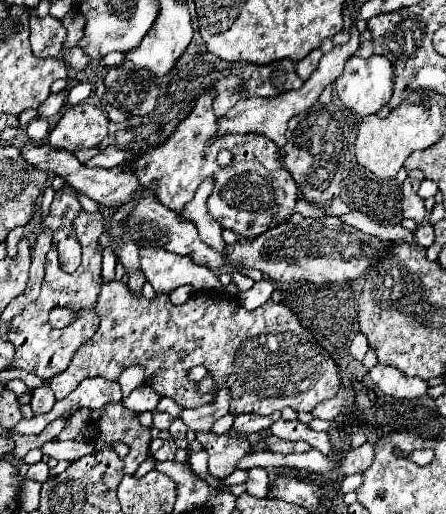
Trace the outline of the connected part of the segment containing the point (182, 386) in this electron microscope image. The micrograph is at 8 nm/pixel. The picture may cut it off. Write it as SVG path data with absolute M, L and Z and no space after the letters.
M105 282L101 288L101 298L97 300L97 312L101 314L99 326L99 344L93 348L81 348L75 354L77 364L69 364L69 368L57 374L49 386L55 392L57 400L63 400L71 394L85 378L101 376L105 380L117 382L121 372L127 366L141 366L145 370L145 384L151 386L159 396L173 398L181 408L199 408L203 404L215 402L215 394L203 394L197 390L197 382L191 382L189 370L193 366L205 366L209 378L215 382L215 390L227 386L231 390L229 412L239 416L247 412L255 412L259 416L269 416L275 410L293 408L297 412L311 412L319 402L329 400L339 390L339 372L333 364L333 358L327 350L309 334L309 330L297 320L297 316L283 304L267 300L263 306L255 310L247 310L237 298L229 300L225 294L217 292L197 292L185 304L173 306L169 296L147 300L145 296L133 296L125 282Z

